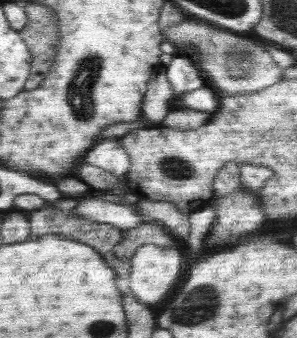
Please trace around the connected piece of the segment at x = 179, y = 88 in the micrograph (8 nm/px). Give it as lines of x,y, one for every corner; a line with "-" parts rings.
174,55
170,64
164,68
166,76
170,86
172,87
172,93
176,93
174,97
178,96
178,93
184,93
194,91
205,85
205,78
202,76
202,69
196,64
196,62
190,60
190,57
183,55

